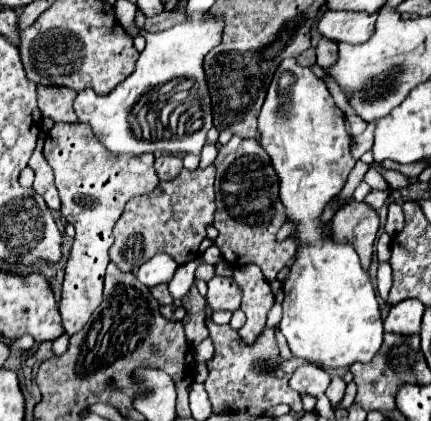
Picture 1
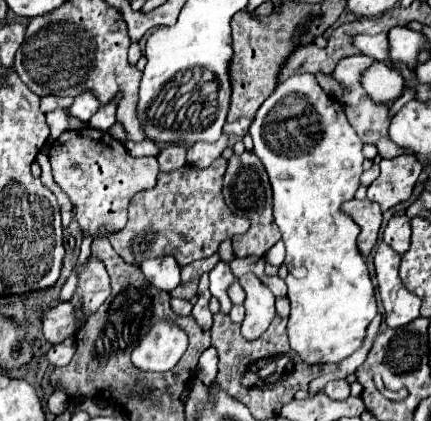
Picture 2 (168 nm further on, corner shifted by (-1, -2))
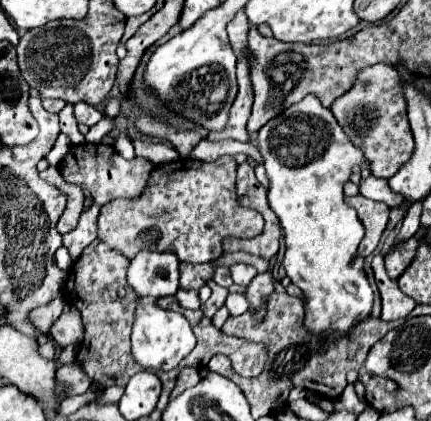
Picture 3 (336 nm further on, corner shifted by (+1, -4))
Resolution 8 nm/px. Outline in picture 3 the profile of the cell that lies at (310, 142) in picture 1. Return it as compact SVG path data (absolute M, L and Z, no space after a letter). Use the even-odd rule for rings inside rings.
M307 94L301 102L271 118L257 132L257 144L269 178L269 206L277 214L285 234L283 266L291 282L303 292L303 328L325 342L331 340L331 334L349 334L355 326L367 320L373 310L373 290L363 270L363 258L357 258L357 246L365 230L357 218L357 212L345 204L343 194L343 186L349 182L353 166L365 162L363 150L349 140L333 112L319 104L315 94ZM311 120L317 120L317 128L311 126Z

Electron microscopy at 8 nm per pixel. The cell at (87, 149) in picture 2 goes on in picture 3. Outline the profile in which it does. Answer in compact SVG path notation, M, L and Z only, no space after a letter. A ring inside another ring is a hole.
M81 144L71 148L69 156L65 156L65 160L59 164L59 172L63 176L65 182L77 184L79 188L87 190L95 204L103 206L107 202L113 202L117 198L137 198L147 190L147 182L149 182L149 174L153 170L155 164L151 164L149 160L143 158L133 158L133 160L125 160L123 156L119 156L115 152L113 146L107 144Z

